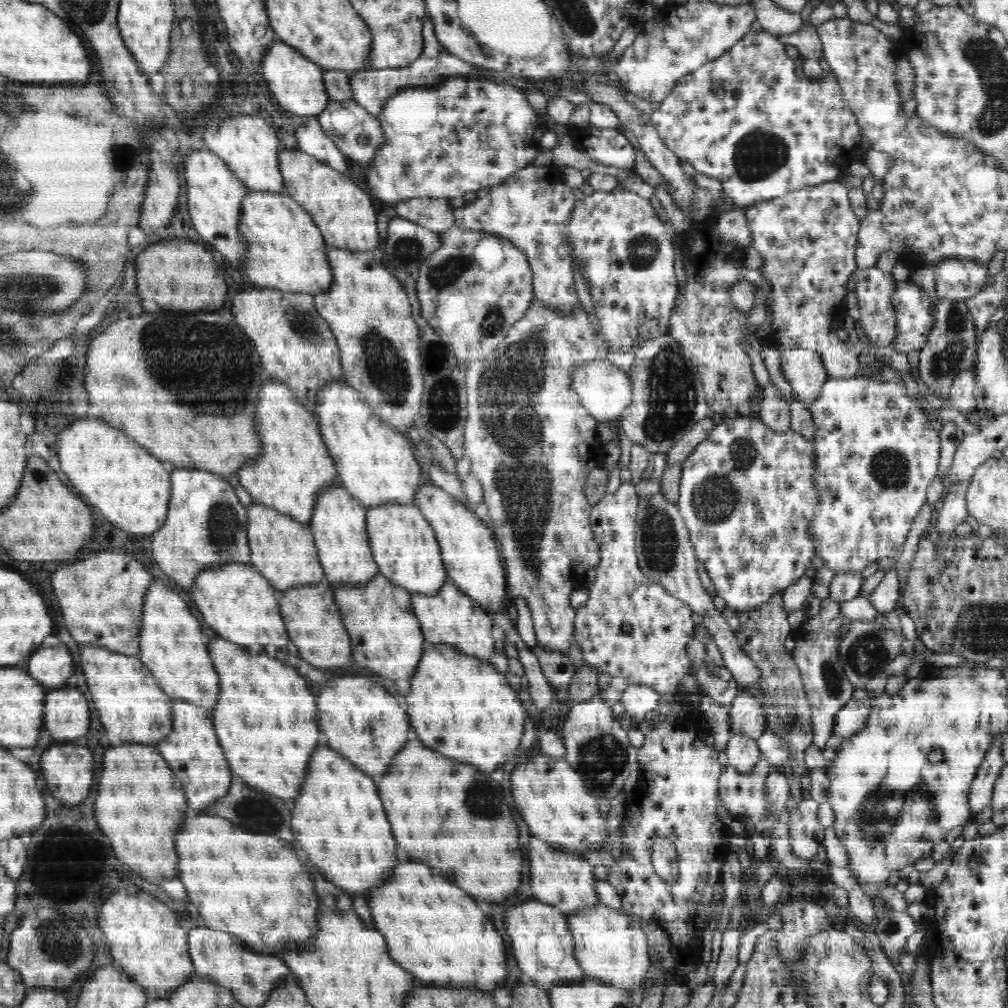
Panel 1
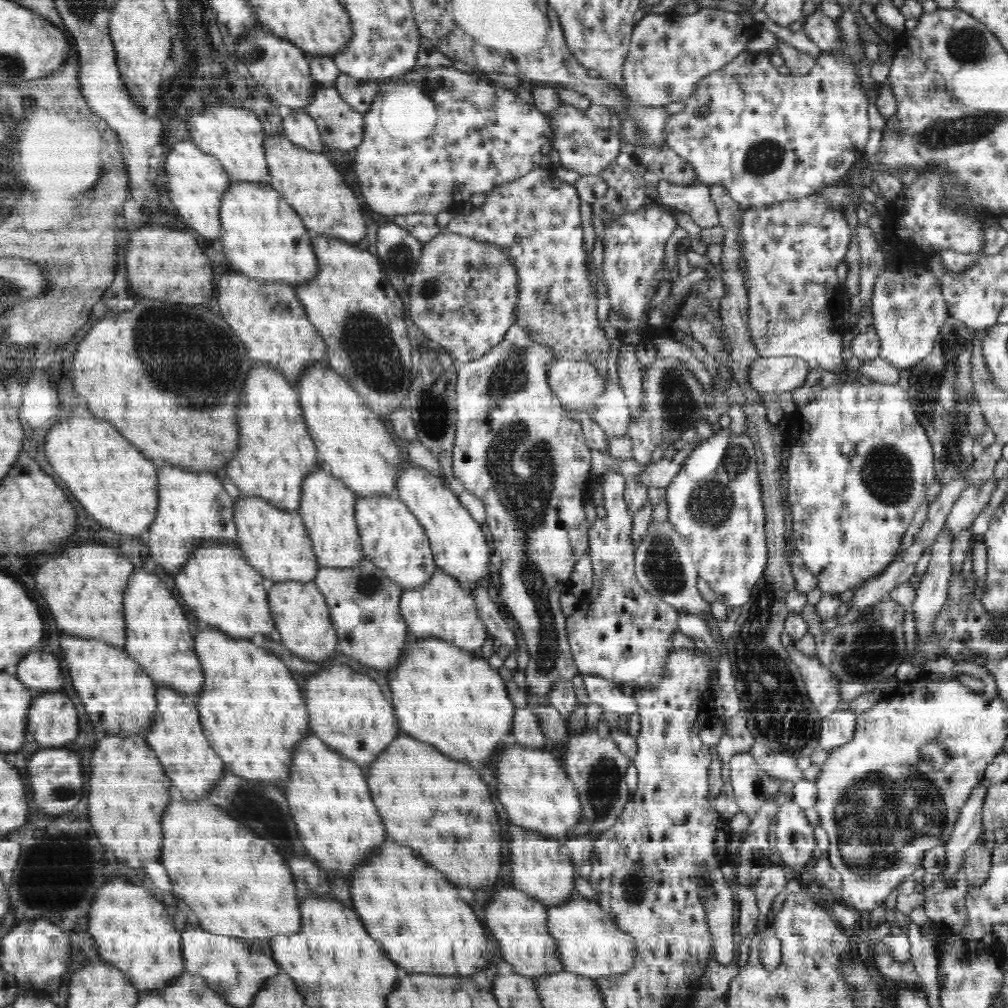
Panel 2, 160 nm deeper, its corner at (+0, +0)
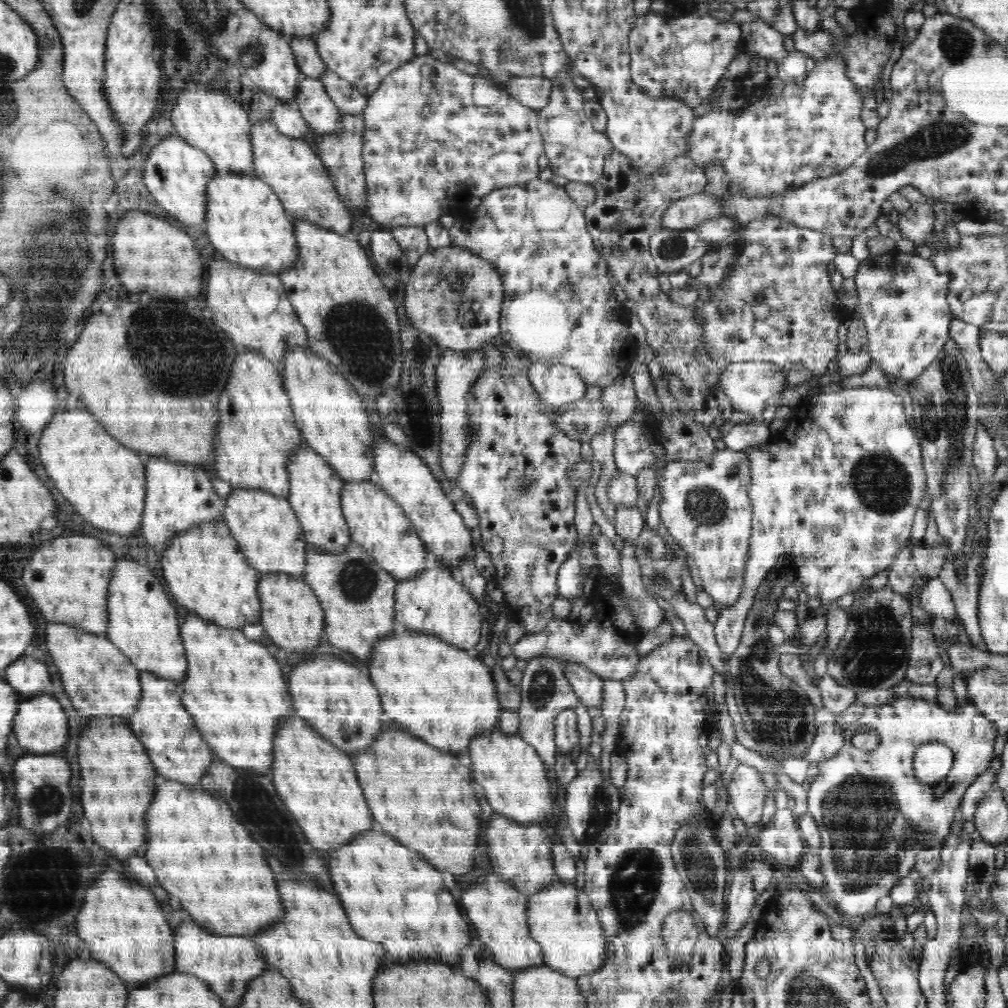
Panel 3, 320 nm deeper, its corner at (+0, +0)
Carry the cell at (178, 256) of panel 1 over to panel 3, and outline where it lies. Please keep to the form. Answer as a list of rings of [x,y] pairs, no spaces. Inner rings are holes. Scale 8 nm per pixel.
[[[138,210],[126,212],[110,237],[110,254],[114,258],[114,268],[120,282],[128,292],[148,292],[152,296],[170,296],[178,300],[200,296],[204,282],[202,260],[194,248],[194,240],[186,231],[170,226],[168,220],[162,220],[152,214]]]

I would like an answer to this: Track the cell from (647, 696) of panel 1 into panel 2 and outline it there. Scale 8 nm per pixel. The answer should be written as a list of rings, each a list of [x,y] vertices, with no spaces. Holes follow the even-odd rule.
[[[583,674],[582,680],[591,703],[619,715],[630,715],[636,712],[637,704],[633,693],[626,694],[621,689],[621,684],[616,681],[591,674]]]

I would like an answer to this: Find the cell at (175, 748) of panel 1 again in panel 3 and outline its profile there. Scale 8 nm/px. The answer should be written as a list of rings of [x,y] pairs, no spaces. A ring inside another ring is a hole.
[[[146,671],[139,672],[139,681],[141,697],[136,710],[125,718],[126,725],[144,746],[158,773],[167,780],[198,787],[199,780],[215,758],[212,749],[196,729],[191,714],[182,704],[180,683]]]

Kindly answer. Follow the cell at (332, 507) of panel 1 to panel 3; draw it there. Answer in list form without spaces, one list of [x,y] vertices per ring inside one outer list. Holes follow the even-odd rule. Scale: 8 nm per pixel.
[[[298,447],[290,456],[286,467],[289,478],[288,502],[302,525],[306,542],[322,553],[339,555],[351,543],[350,531],[341,509],[344,480],[314,449]]]

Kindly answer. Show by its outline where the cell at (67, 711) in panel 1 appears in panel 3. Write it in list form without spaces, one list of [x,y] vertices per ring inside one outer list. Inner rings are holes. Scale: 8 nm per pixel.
[[[34,696],[32,700],[25,698],[18,706],[18,712],[12,723],[12,734],[18,738],[18,744],[24,752],[30,754],[50,754],[56,752],[68,738],[68,717],[56,698],[52,696]]]

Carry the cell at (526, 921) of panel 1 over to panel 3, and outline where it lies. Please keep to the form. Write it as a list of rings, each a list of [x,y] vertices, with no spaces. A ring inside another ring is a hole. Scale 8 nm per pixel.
[[[492,873],[476,878],[476,882],[462,894],[459,901],[491,959],[513,972],[545,964],[540,945],[529,935],[526,922],[527,898],[528,895],[522,894],[500,875]]]

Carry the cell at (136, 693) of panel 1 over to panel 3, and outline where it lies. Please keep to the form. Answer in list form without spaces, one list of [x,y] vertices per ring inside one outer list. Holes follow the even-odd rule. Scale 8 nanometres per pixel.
[[[48,623],[46,648],[68,698],[75,710],[82,710],[85,716],[83,721],[88,722],[90,717],[102,715],[125,719],[136,710],[141,697],[140,670],[111,640],[78,627]]]

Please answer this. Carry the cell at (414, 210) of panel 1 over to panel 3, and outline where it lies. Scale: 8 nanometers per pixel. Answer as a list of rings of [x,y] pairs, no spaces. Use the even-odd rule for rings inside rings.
[[[394,226],[390,231],[400,249],[404,251],[408,267],[412,272],[421,256],[430,251],[423,226]]]

